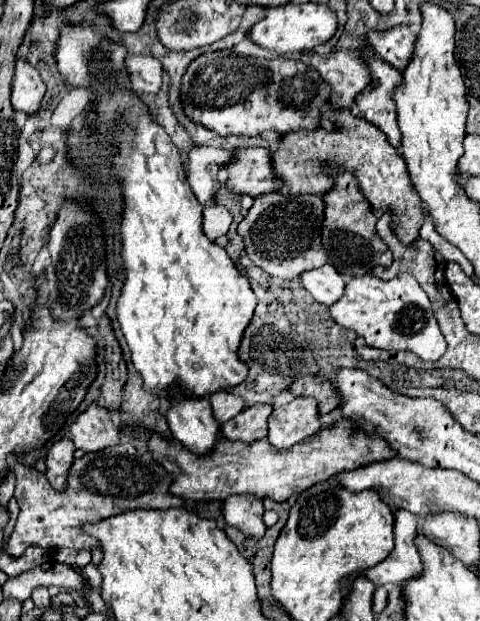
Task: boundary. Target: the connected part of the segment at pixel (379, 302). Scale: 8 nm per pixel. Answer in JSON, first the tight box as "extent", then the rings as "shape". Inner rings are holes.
{"extent":[329,274,447,362],"shape":[[[373,274],[355,276],[345,286],[345,296],[339,302],[335,302],[329,308],[329,312],[339,326],[353,330],[357,336],[365,338],[365,342],[371,348],[409,350],[421,356],[421,360],[431,362],[443,356],[447,348],[427,294],[409,274],[399,274],[397,278],[387,282]]]}

